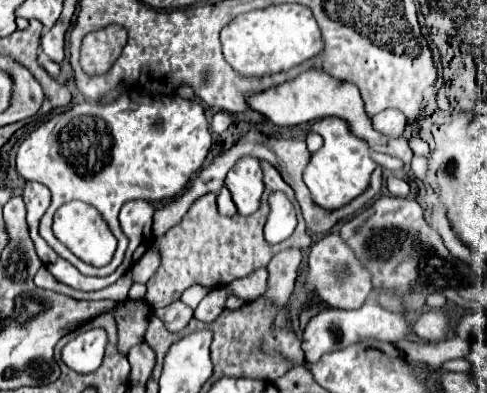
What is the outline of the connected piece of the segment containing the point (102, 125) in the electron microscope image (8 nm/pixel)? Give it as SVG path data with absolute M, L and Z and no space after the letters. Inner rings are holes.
M130 91L112 103L78 103L68 111L54 115L48 123L32 131L18 149L16 169L26 181L44 183L52 191L52 203L40 221L40 237L82 275L106 277L124 259L126 235L118 223L120 207L130 199L160 201L180 193L196 173L212 147L204 109L178 95L158 97ZM82 199L96 207L118 239L112 261L104 267L82 263L52 235L52 217L68 201Z

